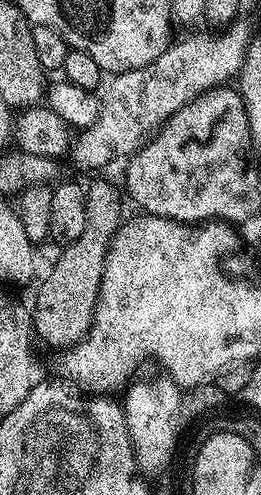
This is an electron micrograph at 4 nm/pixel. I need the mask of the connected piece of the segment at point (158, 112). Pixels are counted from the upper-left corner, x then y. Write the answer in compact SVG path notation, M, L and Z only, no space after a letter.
M227 27L222 30L220 37L214 37L211 33L195 33L184 41L176 40L167 46L167 49L153 63L145 67L137 67L133 71L114 74L102 86L99 100L99 112L95 122L86 126L79 138L75 137L69 149L69 157L75 160L79 169L103 169L114 157L127 159L132 156L158 130L163 122L167 121L185 103L189 103L197 95L205 91L222 86L236 76L243 62L243 50L245 37L235 30L235 27Z

